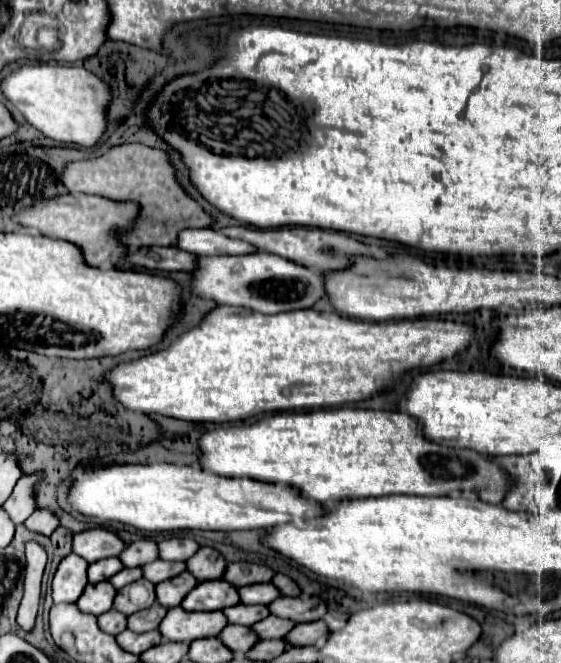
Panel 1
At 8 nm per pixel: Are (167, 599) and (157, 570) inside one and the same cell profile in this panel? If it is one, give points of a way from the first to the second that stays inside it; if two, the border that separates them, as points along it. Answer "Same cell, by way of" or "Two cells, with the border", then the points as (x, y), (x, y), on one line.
Two cells, with the border (155, 586), (158, 583), (162, 583), (162, 581), (177, 577), (186, 570)

